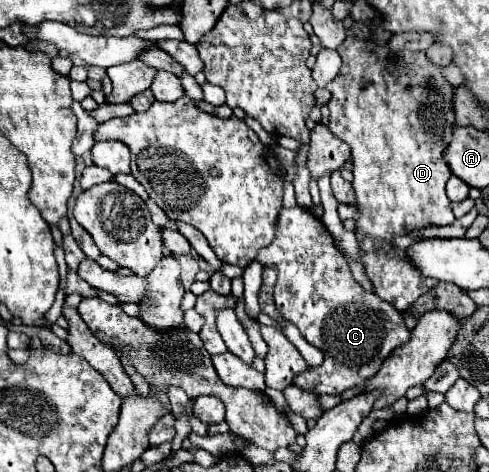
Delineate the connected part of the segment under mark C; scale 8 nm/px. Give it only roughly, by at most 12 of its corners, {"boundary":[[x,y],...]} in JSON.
{"boundary":[[282,209],[278,313],[324,353],[294,377],[342,395],[410,341],[308,209]]}

